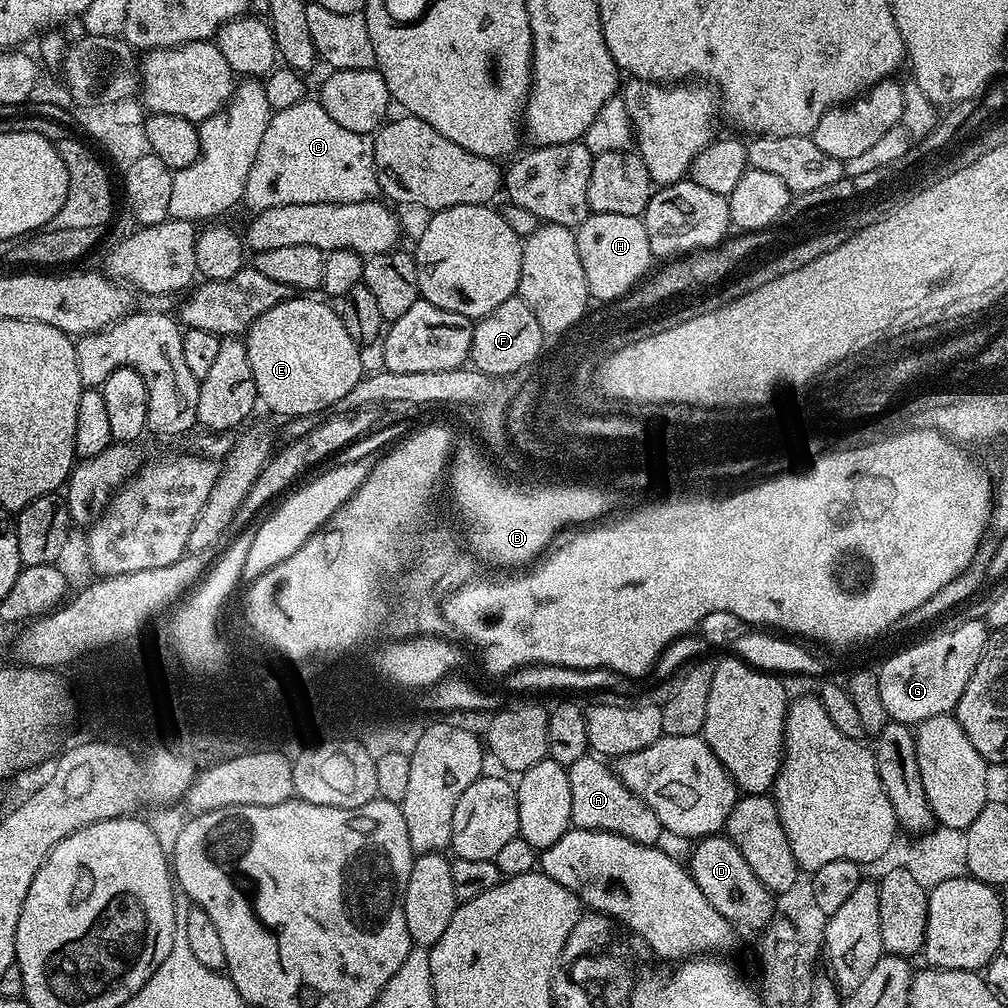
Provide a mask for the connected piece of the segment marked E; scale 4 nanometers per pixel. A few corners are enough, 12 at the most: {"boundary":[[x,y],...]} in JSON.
{"boundary":[[293,296],[245,337],[257,399],[287,418],[364,375],[339,311]]}

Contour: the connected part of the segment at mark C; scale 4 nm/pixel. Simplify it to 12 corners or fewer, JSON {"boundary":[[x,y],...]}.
{"boundary":[[319,99],[273,112],[243,207],[377,195],[374,139]]}

